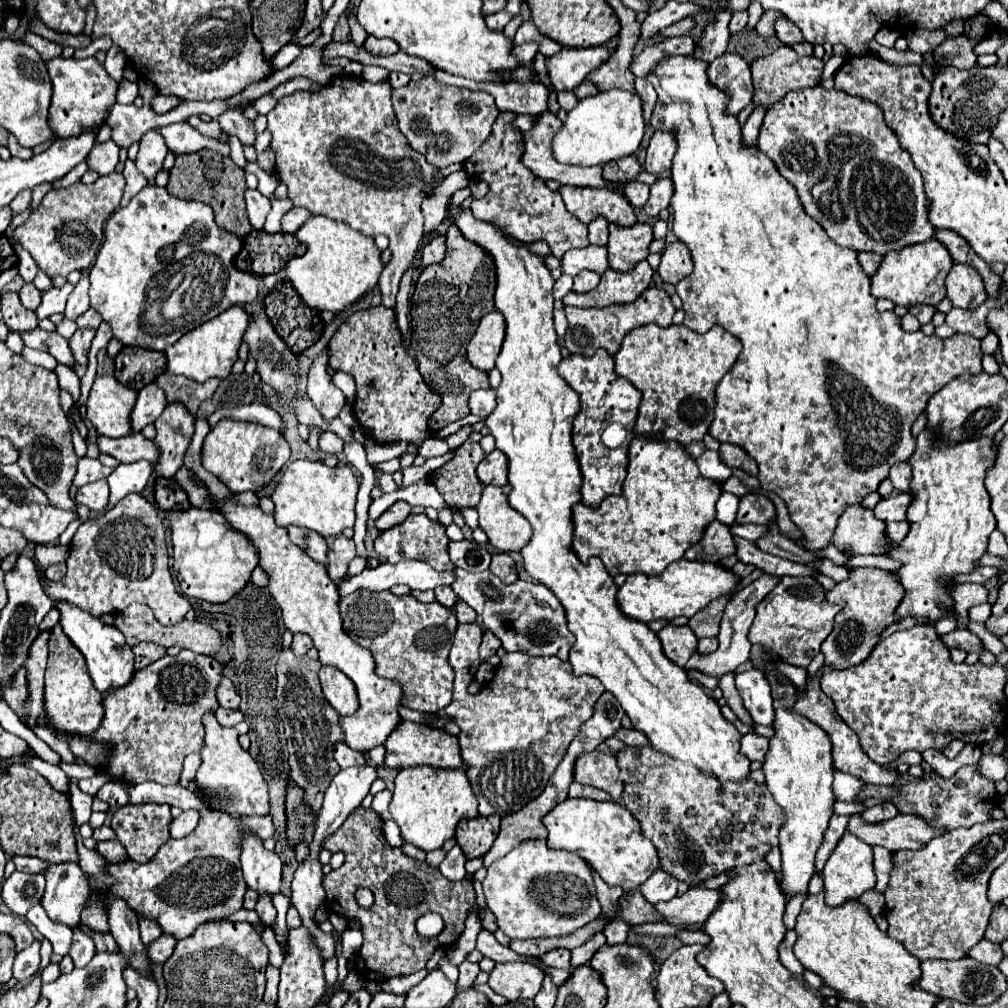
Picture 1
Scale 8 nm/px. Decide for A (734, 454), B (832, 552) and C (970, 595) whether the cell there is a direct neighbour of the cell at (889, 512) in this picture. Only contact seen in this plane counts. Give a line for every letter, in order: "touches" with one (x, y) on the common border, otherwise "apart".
A: apart
B: apart
C: apart

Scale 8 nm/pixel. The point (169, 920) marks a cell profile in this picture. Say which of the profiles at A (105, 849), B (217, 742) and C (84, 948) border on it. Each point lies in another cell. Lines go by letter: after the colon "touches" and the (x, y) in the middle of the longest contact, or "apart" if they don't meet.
A: touches (118, 862)
B: touches (225, 812)
C: apart

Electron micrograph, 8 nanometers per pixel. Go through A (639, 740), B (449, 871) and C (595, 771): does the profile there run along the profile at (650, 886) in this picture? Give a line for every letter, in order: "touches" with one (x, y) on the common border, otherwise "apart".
A: apart
B: apart
C: apart

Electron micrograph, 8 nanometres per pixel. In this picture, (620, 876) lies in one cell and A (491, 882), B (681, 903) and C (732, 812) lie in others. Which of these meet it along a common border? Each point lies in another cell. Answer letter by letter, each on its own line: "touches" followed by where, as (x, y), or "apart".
A: touches (569, 851)
B: apart
C: touches (642, 834)

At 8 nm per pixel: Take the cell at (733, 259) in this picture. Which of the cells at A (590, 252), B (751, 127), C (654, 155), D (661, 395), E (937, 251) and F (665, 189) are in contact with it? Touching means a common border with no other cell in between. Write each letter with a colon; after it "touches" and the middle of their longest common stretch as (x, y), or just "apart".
A: apart
B: touches (742, 143)
C: touches (676, 142)
D: touches (730, 367)
E: touches (869, 288)
F: touches (672, 191)

